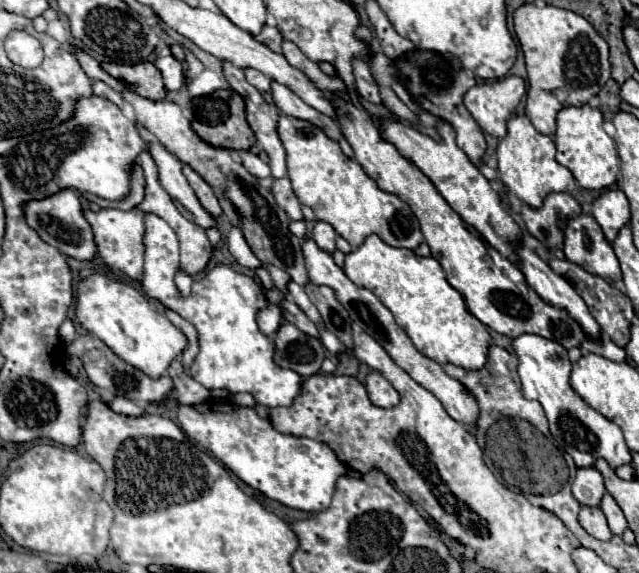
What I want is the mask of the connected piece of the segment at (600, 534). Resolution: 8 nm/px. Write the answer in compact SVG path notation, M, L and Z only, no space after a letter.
M583 506L579 512L579 524L587 530L587 534L591 534L597 540L609 540L613 536L605 520L605 514L599 508Z

